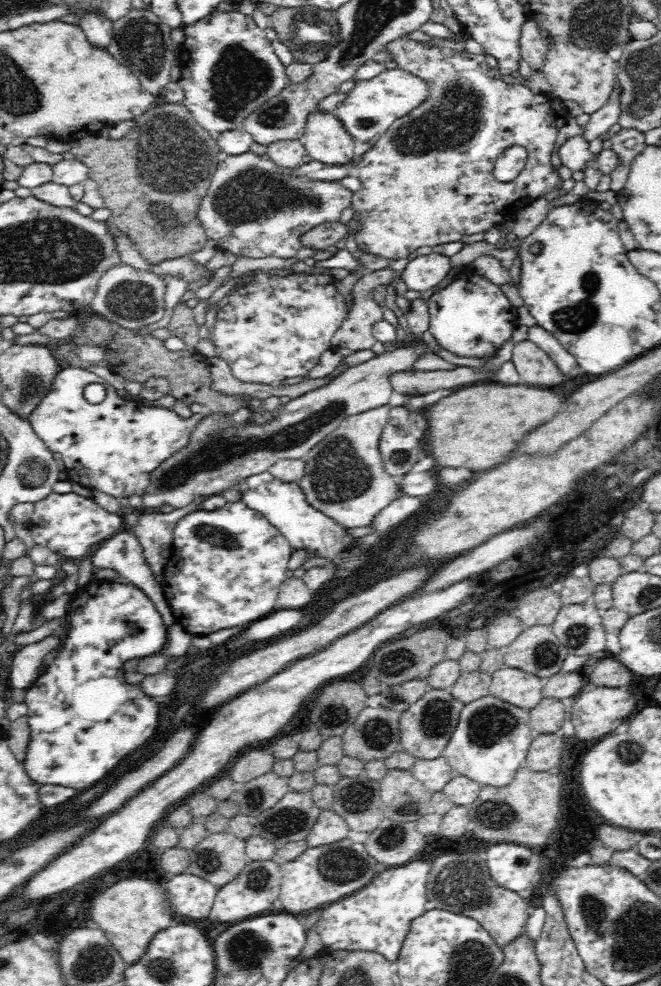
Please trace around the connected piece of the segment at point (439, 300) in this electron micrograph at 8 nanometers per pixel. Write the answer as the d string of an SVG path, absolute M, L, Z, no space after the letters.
M469 264L456 278L427 300L429 327L427 330L444 349L459 357L488 356L512 338L517 324L517 311L502 292L502 288L484 276L478 276Z

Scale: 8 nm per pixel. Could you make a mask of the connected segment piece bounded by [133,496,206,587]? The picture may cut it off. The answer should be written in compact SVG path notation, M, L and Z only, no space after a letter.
M199 497L182 508L169 509L167 513L142 512L138 525L134 526L134 535L141 544L142 554L147 560L154 580L158 586L163 585L164 571L167 564L166 557L162 557L162 550L174 542L176 524L196 510L201 509L201 502L206 497Z

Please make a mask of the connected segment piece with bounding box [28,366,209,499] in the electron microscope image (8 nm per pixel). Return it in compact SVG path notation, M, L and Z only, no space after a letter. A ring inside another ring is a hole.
M63 366L60 367L60 370L55 374L54 380L51 384L51 389L44 395L44 400L36 406L34 412L28 416L28 420L34 429L34 432L44 441L44 444L52 453L58 453L62 455L62 460L64 461L64 466L66 467L65 472L68 473L68 479L70 482L76 482L76 484L80 484L84 488L90 489L91 491L100 492L102 494L106 494L114 499L123 498L128 499L131 497L139 497L144 499L149 494L149 489L151 488L151 475L158 470L159 467L162 467L166 462L178 453L180 453L183 449L186 449L188 446L188 442L190 442L190 436L192 436L192 432L196 430L198 424L209 416L208 414L192 414L188 418L182 417L174 411L174 409L170 410L170 408L164 408L164 406L154 406L152 403L141 404L139 401L136 401L132 397L120 397L118 395L117 389L110 385L110 382L106 380L106 378L102 378L102 376L98 376L98 374L94 374L94 372L90 372L90 370L85 370L80 367L70 367ZM90 383L100 383L105 387L106 396L104 400L100 403L93 404L87 401L84 398L83 392L84 388L88 386Z

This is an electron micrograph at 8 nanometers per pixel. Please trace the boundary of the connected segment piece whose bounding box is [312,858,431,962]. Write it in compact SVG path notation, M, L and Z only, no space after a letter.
M410 860L406 866L394 866L377 875L360 890L323 908L313 925L325 950L368 951L396 962L413 921L426 912L427 884L431 864Z

